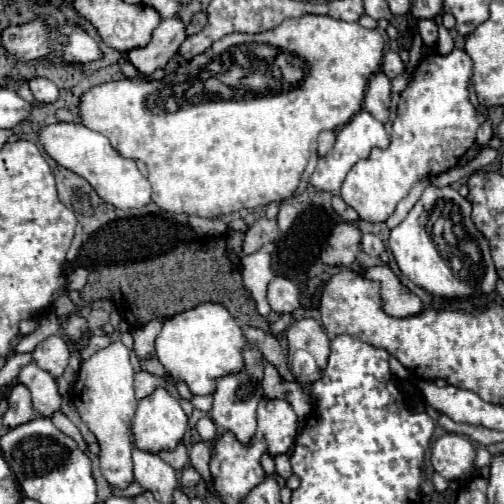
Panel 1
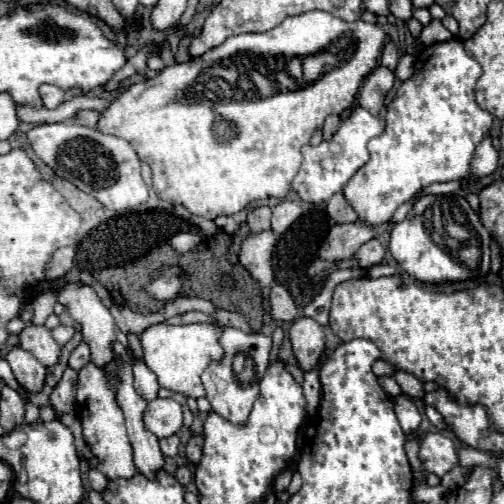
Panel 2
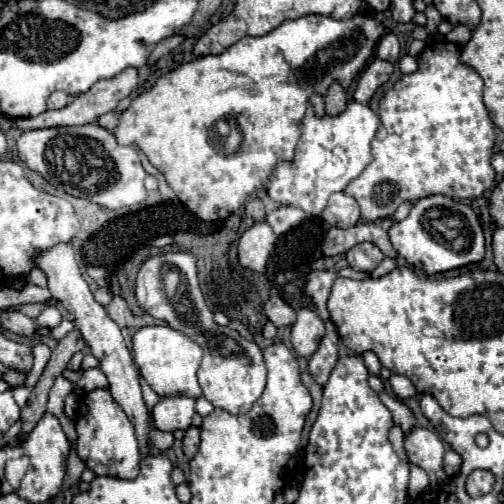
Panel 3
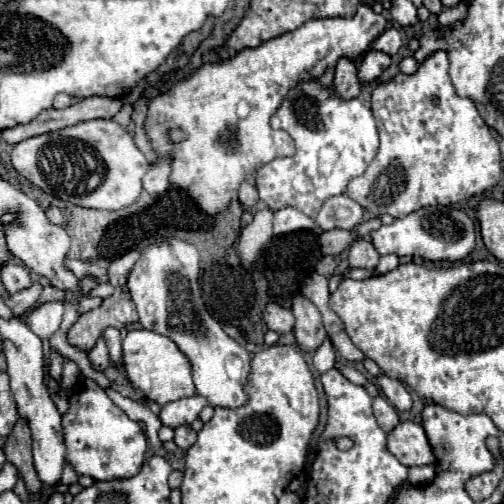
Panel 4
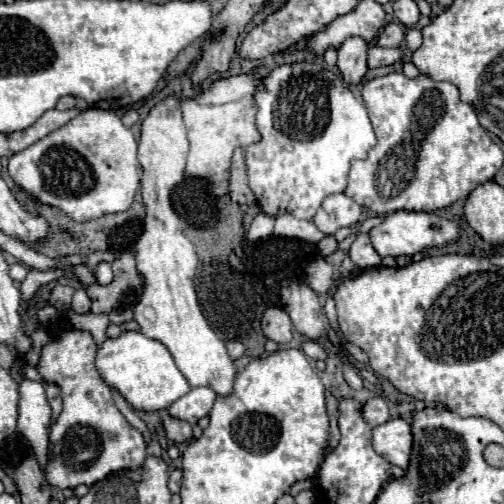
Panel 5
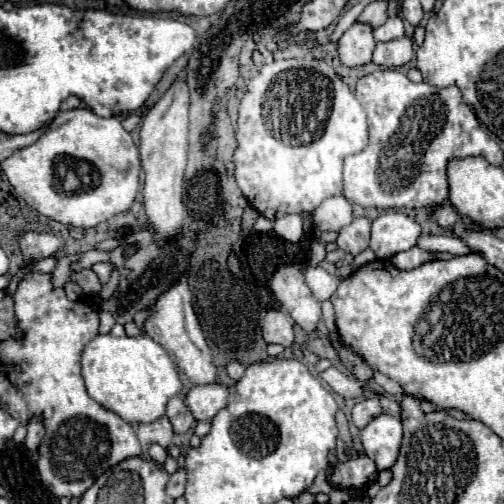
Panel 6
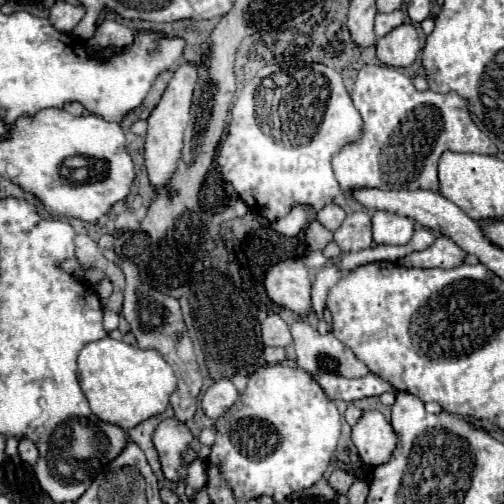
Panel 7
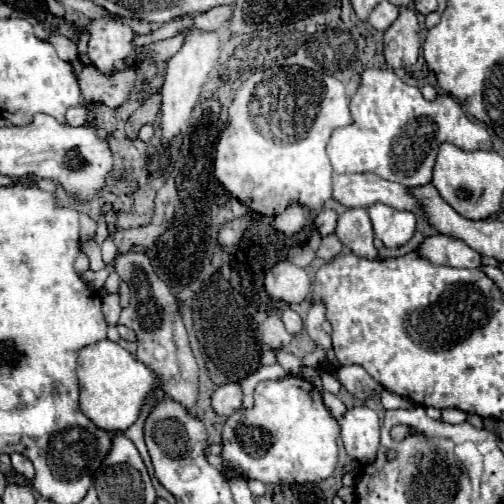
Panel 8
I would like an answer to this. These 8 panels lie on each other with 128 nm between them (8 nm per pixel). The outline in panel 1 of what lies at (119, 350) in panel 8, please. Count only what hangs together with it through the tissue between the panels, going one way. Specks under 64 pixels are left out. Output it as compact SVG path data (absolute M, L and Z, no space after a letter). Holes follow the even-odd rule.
M200 304L192 310L176 314L164 322L154 348L156 358L166 370L166 378L174 382L184 382L192 394L212 394L214 382L220 376L238 372L242 364L242 350L246 338L232 314L220 304Z

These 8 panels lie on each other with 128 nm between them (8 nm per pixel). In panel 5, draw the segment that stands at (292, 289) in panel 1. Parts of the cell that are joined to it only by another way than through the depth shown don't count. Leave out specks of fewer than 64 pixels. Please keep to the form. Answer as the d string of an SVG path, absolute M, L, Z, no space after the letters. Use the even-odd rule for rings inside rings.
M268 308L262 316L262 332L268 340L286 344L292 340L292 320L282 308Z

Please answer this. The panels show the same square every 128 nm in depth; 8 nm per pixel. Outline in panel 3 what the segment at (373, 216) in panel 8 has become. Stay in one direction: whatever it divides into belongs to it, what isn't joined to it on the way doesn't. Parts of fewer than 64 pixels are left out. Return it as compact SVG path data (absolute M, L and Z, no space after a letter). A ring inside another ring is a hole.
M440 194L418 200L404 220L392 224L388 236L394 250L406 262L422 266L426 274L446 272L470 262L480 262L484 258L484 232L474 210Z

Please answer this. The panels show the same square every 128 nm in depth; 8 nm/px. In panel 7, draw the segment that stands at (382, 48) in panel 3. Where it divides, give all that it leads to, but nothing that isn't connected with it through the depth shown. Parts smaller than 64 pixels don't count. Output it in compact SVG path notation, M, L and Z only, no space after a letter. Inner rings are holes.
M396 10L396 12L390 12L390 14L376 14L376 26L374 26L374 32L378 38L382 38L384 34L388 34L392 28L400 26L402 22L406 22L406 16L402 10Z

